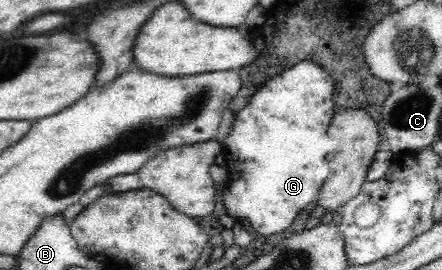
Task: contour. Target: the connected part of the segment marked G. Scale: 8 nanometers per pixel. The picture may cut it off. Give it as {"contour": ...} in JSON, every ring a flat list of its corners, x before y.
{"contour":[[300,62,300,64,292,66,290,70,278,74,274,80,270,80,266,86,261,90,258,90,258,92,252,96,250,102,248,102,243,109,236,112,236,120,231,133,224,144,222,144,222,154,225,158,225,167,227,168,229,181,226,189,220,191,220,197,222,201,225,201,225,206,228,208,228,214,233,216,234,220,252,224,252,228,260,235,273,235,288,228,292,220,294,220,294,217,302,212,302,210,306,209,310,202,313,202,317,192,320,190,321,184,328,176,328,156,337,145,337,140,330,138,327,135,329,122,335,113,335,110,333,109,332,91,333,82,330,80,330,76,328,76,322,68,318,68,318,66,312,64,312,62]]}

